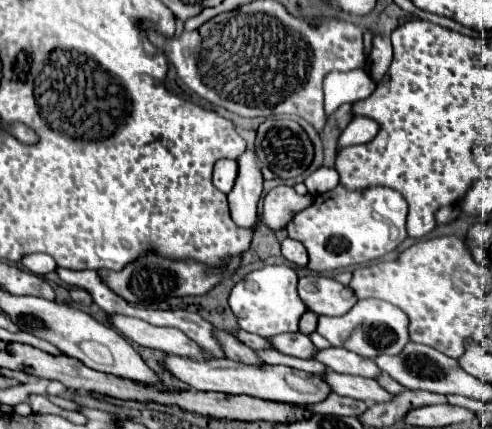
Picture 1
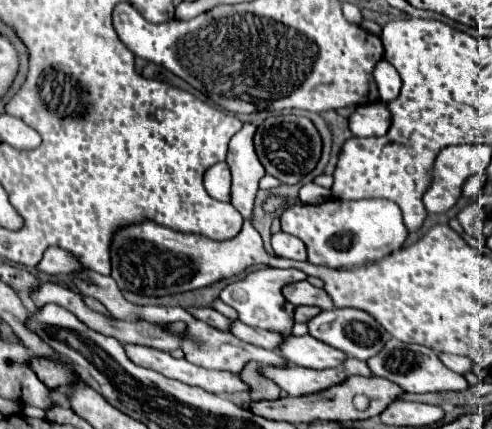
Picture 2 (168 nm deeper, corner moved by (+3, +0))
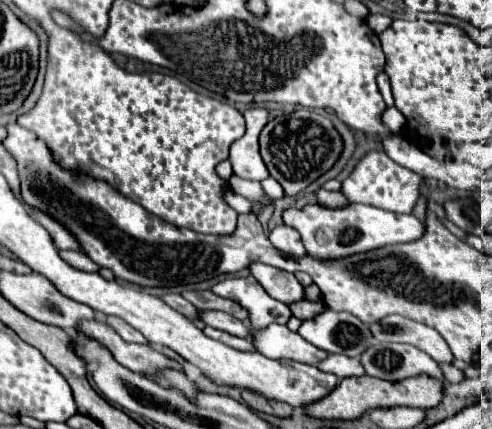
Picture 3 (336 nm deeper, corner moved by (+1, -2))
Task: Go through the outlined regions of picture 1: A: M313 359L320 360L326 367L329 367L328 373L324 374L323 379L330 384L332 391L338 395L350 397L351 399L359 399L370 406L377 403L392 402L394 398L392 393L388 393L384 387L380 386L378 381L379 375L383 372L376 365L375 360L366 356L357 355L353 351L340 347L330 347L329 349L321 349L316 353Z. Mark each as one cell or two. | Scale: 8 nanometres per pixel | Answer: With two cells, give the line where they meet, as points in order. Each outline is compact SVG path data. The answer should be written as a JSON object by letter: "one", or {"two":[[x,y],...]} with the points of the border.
{"A":{"two":[[329,370],[352,374],[374,379]]}}

